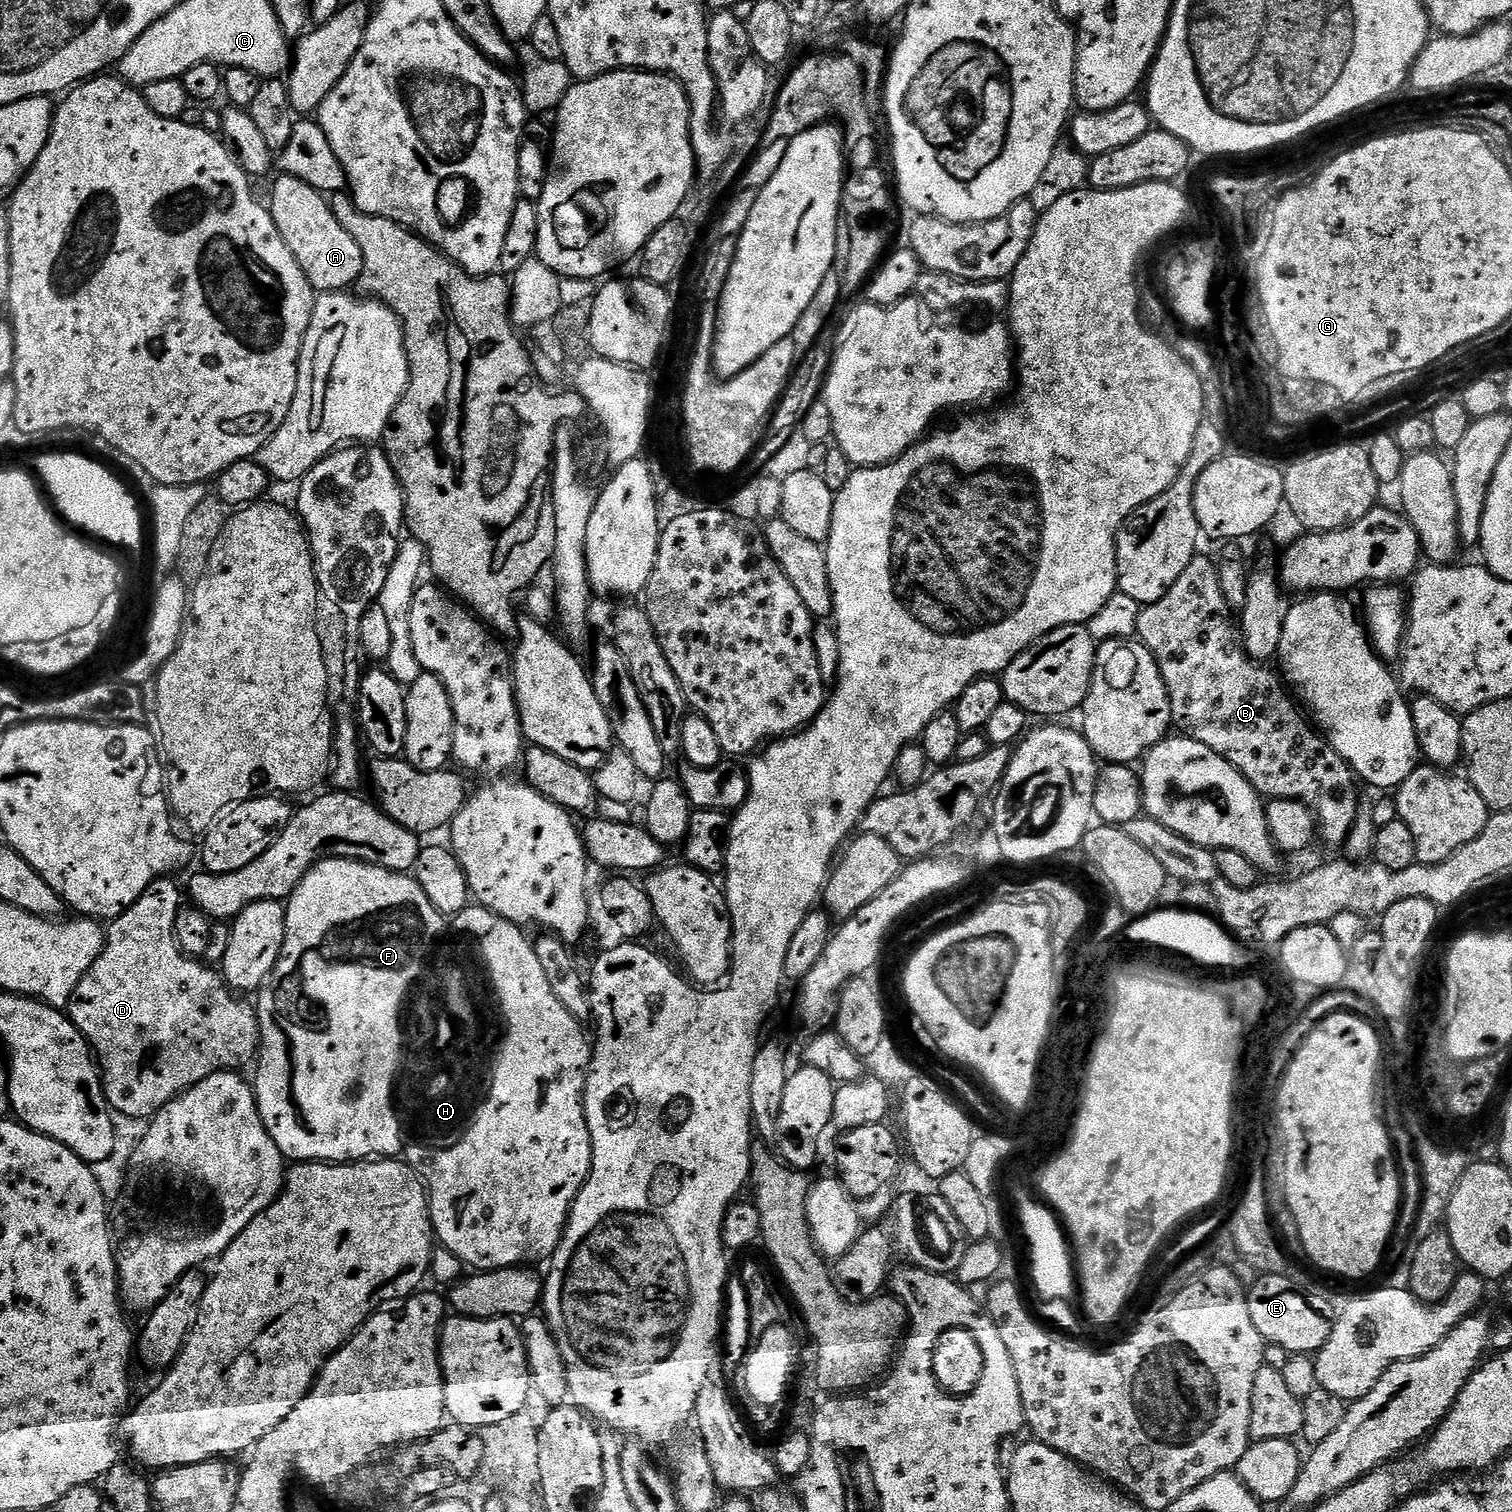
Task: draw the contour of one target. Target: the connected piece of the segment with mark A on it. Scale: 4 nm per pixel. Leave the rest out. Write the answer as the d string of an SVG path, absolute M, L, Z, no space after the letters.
M277 175L272 184L272 197L266 207L272 213L274 226L282 236L282 242L294 256L294 262L306 276L313 292L327 294L351 289L362 274L362 250L332 212L332 205L325 193L314 190L306 182L293 176Z

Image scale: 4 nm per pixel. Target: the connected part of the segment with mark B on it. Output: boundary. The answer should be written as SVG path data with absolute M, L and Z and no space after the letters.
M1197 554L1190 562L1190 566L1186 566L1186 570L1182 570L1182 578L1178 578L1178 582L1174 582L1174 586L1170 586L1170 590L1158 602L1146 604L1141 607L1138 626L1136 627L1136 636L1139 643L1143 644L1146 650L1150 650L1150 654L1154 658L1154 662L1158 662L1158 670L1162 674L1162 682L1166 682L1166 690L1170 698L1170 706L1172 707L1173 725L1187 739L1194 742L1202 742L1202 746L1210 746L1210 750L1214 750L1214 754L1218 754L1222 758L1226 758L1226 762L1230 762L1230 766L1234 766L1244 775L1246 782L1250 782L1250 786L1259 789L1263 784L1276 784L1270 793L1271 799L1274 800L1296 800L1299 804L1305 804L1313 814L1318 829L1319 839L1324 839L1332 848L1339 849L1348 840L1350 830L1356 821L1356 815L1361 812L1362 804L1360 804L1360 796L1356 793L1356 788L1352 783L1357 783L1358 777L1353 768L1346 763L1328 744L1325 737L1306 719L1305 713L1294 703L1293 697L1290 695L1289 689L1283 679L1277 673L1272 673L1271 667L1265 666L1263 663L1251 660L1244 649L1244 641L1240 635L1237 621L1234 619L1234 613L1229 608L1226 598L1222 594L1222 586L1218 582L1218 568L1215 563L1204 557L1204 554Z

